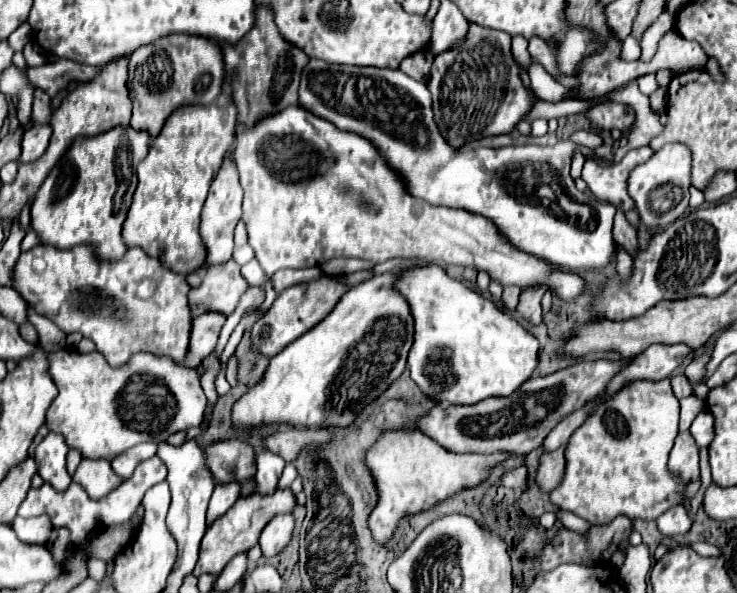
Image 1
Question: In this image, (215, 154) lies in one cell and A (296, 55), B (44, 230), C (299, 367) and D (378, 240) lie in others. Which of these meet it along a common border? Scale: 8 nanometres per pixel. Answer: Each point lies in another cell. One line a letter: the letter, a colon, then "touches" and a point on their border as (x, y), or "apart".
A: touches (236, 114)
B: touches (133, 194)
C: apart
D: touches (235, 135)

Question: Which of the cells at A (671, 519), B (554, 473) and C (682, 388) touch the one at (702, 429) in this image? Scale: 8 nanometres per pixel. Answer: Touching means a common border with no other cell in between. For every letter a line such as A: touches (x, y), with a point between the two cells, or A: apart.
A: apart
B: apart
C: apart

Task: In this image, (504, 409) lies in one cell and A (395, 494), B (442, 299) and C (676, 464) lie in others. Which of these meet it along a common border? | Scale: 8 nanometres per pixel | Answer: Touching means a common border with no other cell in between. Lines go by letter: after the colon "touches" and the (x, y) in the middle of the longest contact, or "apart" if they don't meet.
A: touches (456, 451)
B: touches (484, 399)
C: apart

